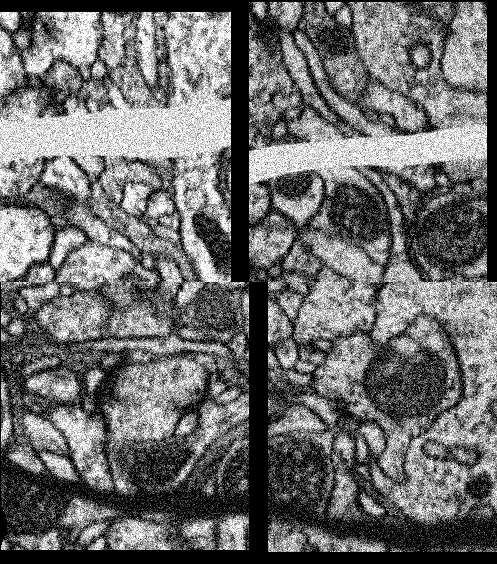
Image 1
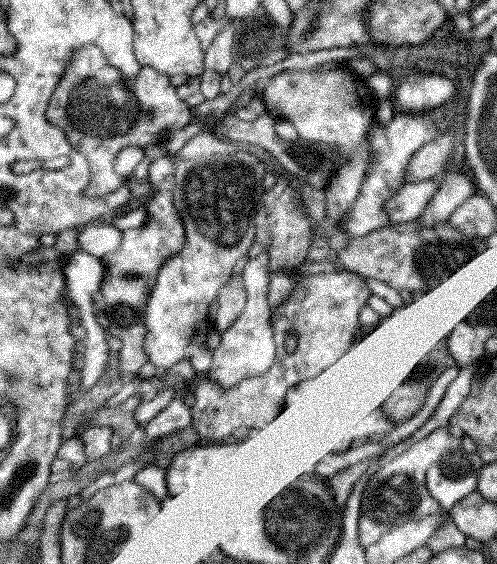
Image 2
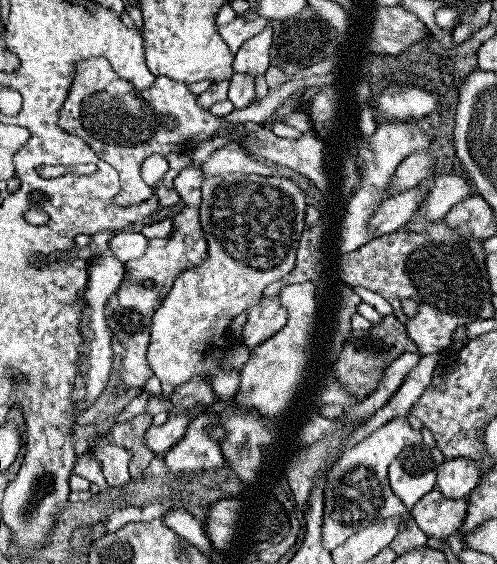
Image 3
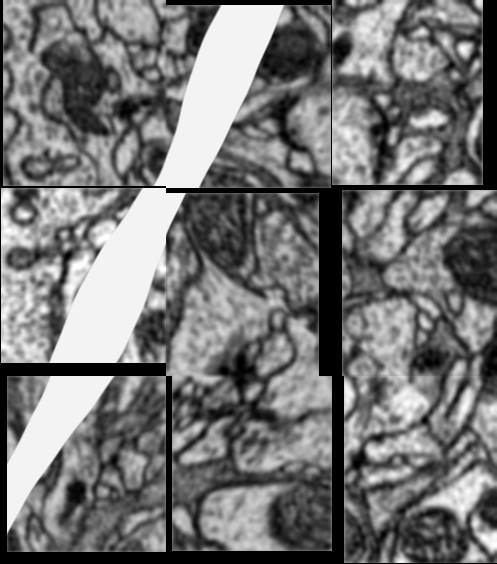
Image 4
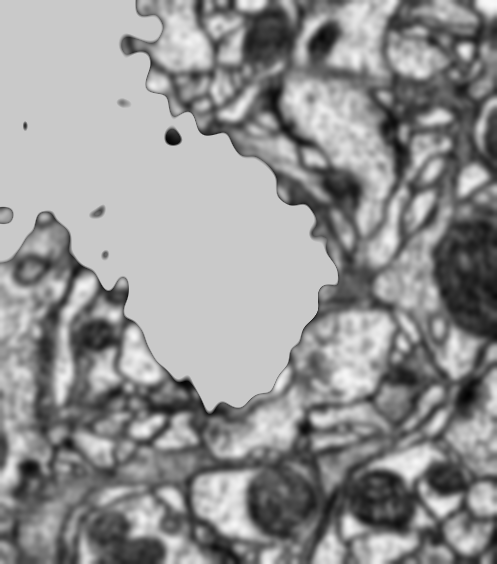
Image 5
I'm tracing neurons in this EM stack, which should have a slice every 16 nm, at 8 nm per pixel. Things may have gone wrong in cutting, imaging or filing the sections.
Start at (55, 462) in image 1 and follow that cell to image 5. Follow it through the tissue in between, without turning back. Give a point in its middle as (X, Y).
(422, 205)

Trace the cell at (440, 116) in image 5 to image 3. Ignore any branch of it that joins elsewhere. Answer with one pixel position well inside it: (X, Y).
(401, 103)

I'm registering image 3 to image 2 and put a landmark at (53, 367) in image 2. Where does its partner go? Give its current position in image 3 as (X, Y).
(60, 367)

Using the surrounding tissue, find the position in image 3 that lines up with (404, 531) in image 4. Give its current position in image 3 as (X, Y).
(330, 496)

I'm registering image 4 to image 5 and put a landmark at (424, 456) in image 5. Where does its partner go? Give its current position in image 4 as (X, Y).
(476, 483)

